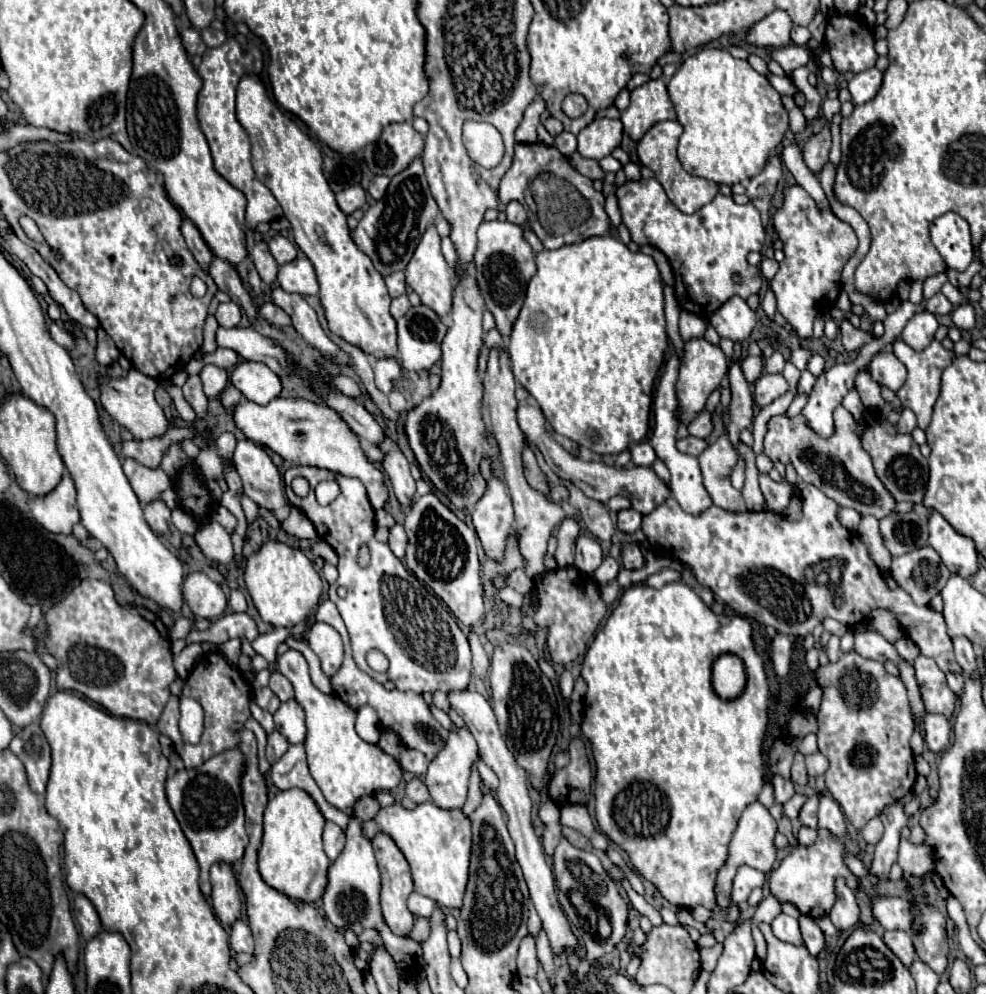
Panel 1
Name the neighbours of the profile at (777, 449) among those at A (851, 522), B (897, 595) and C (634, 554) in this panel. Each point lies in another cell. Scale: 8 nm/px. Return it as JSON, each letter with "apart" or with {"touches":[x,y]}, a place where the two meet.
{"A":{"touches":[853,509]},"B":{"touches":[824,494]},"C":"apart"}

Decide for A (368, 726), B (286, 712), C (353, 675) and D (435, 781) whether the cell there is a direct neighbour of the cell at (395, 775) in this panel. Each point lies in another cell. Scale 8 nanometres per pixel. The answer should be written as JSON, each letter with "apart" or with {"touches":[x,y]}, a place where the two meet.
{"A":{"touches":[358,733]},"B":{"touches":[305,717]},"C":{"touches":[344,702]},"D":"apart"}

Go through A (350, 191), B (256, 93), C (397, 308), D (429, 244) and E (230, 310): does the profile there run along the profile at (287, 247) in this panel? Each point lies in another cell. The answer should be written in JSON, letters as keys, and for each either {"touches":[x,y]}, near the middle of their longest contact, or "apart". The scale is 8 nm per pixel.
{"A":"apart","B":{"touches":[295,245]},"C":"apart","D":"apart","E":"apart"}

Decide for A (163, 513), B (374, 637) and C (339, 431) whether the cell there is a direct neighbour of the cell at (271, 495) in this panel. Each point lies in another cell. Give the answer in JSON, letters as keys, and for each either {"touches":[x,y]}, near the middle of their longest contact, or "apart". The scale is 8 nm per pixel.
{"A":"apart","B":{"touches":[285,492]},"C":{"touches":[255,442]}}

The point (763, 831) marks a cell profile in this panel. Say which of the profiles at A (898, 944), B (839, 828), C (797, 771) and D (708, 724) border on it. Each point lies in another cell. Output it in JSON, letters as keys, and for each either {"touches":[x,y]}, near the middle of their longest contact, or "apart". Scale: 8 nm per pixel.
{"A":"apart","B":"apart","C":"apart","D":{"touches":[728,850]}}

